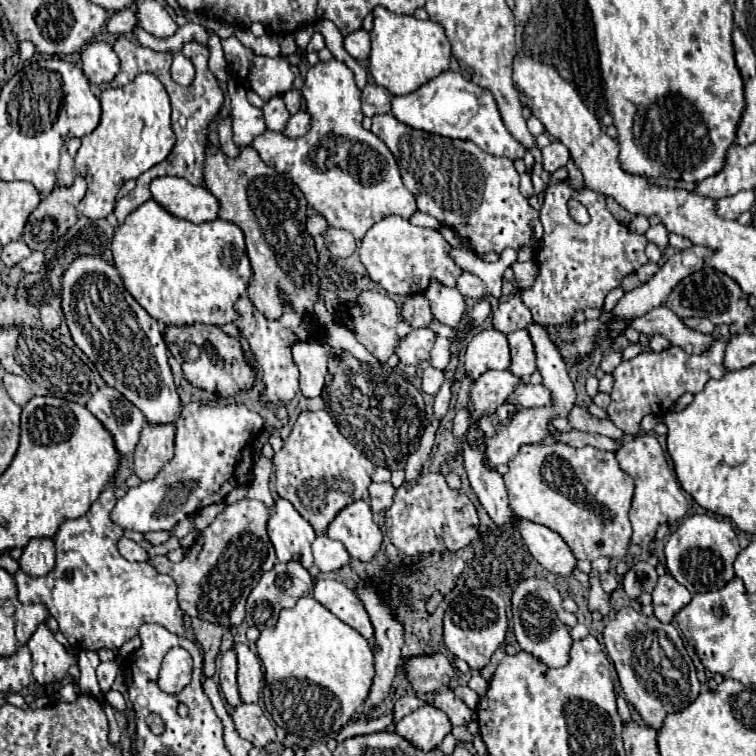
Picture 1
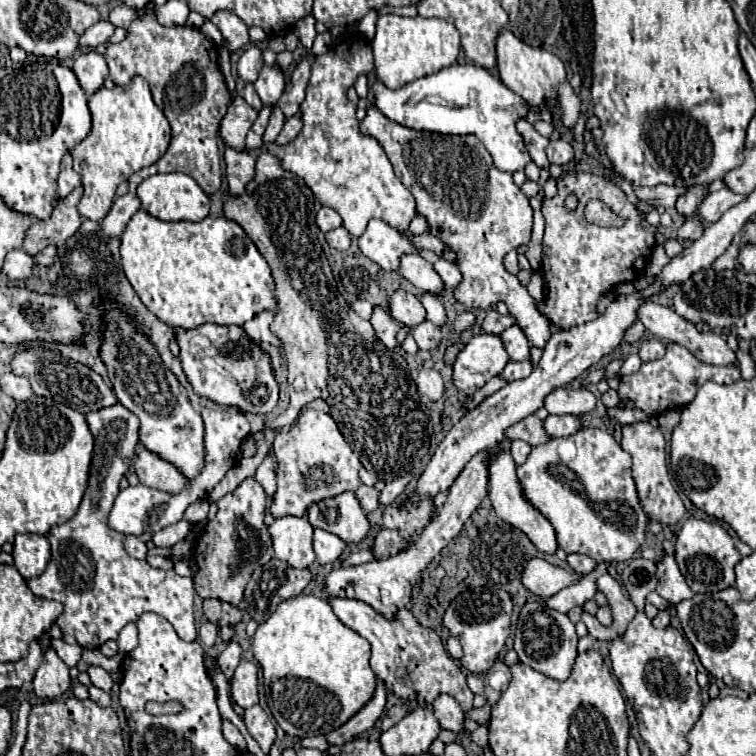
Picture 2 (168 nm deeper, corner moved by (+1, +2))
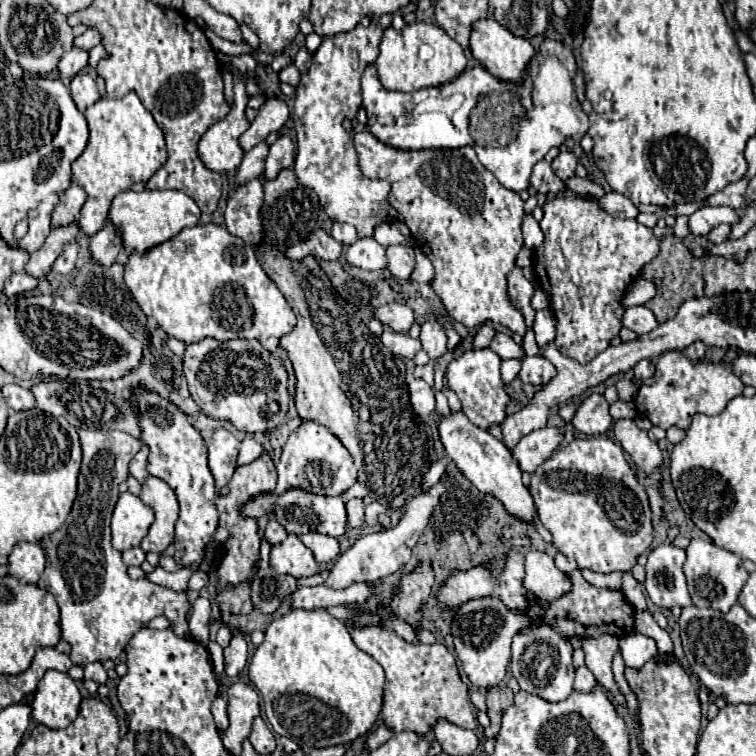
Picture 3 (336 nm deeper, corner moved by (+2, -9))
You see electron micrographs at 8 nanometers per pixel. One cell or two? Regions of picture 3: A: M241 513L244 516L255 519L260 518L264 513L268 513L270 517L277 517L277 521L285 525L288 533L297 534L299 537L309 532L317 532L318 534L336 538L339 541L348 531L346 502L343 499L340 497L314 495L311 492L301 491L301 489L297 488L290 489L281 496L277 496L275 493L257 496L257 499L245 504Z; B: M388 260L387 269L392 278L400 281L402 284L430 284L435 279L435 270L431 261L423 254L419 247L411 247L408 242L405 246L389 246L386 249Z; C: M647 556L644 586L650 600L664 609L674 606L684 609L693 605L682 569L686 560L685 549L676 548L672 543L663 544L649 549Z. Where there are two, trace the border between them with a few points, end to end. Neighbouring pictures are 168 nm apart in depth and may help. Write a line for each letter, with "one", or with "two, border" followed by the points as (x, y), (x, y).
A: one
B: two, border (414, 247), (415, 266), (411, 275), (414, 282)
C: one

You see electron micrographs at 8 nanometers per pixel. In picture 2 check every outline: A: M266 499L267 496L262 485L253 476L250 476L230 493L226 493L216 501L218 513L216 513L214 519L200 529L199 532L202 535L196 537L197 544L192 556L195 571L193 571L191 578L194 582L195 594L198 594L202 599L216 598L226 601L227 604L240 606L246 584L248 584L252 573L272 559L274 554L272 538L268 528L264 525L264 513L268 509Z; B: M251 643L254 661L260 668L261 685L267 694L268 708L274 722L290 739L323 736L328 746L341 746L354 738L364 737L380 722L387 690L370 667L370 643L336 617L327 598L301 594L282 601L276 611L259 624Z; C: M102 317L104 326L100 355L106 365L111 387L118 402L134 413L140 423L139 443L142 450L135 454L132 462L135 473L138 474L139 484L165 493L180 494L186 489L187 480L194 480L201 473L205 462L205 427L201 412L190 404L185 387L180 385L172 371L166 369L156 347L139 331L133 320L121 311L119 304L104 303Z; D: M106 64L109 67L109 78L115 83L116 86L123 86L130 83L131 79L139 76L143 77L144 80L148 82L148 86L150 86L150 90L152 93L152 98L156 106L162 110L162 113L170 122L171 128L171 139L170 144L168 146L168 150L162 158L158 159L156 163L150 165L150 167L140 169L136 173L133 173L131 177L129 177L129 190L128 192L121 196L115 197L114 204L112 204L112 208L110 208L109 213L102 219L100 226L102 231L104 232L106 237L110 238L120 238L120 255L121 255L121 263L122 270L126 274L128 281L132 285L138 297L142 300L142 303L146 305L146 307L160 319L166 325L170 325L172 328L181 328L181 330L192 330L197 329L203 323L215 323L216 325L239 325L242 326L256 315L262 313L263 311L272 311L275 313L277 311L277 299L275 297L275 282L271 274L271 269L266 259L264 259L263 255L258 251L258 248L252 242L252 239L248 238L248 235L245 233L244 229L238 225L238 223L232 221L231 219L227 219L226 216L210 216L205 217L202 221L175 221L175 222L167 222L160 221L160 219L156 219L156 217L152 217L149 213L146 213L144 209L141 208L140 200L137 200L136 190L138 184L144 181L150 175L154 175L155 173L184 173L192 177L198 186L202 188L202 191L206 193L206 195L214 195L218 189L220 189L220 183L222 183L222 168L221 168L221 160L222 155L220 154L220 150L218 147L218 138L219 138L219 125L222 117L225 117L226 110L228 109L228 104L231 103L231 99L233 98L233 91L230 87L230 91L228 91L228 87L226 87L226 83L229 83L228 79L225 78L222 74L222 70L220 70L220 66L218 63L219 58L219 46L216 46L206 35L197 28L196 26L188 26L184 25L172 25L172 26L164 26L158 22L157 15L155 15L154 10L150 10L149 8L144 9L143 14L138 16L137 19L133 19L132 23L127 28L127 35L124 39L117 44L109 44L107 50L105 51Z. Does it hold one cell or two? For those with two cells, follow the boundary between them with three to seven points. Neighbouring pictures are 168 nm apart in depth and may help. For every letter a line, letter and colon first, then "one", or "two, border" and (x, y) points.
A: one
B: two, border (377, 680), (373, 695), (362, 707), (346, 722), (331, 730), (324, 737)
C: two, border (142, 448), (167, 460), (187, 479)
D: two, border (141, 208), (129, 219), (119, 237)

